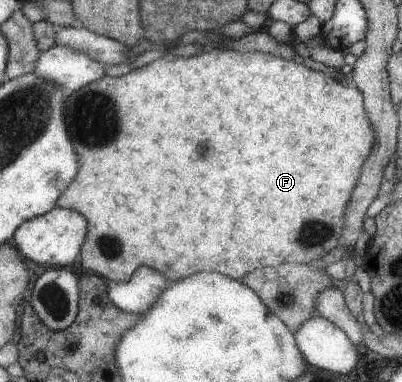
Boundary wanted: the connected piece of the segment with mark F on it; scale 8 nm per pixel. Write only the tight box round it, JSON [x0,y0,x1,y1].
[57,46,376,283]

